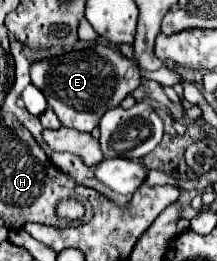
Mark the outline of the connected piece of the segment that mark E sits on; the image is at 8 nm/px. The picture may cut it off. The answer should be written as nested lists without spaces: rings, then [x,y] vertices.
[[[95,45],[83,51],[73,51],[49,61],[31,65],[31,83],[47,97],[49,107],[55,111],[63,127],[91,133],[103,113],[117,107],[141,83],[139,67],[123,57],[117,49]]]

